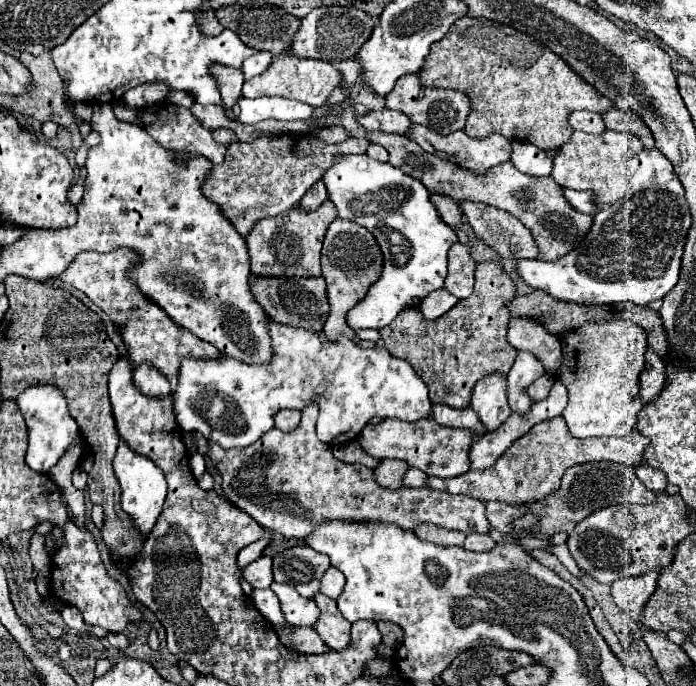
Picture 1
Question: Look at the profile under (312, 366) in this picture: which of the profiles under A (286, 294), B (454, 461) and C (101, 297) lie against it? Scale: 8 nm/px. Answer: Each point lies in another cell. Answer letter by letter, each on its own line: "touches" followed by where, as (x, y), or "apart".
A: touches (292, 325)
B: touches (402, 419)
C: touches (196, 358)

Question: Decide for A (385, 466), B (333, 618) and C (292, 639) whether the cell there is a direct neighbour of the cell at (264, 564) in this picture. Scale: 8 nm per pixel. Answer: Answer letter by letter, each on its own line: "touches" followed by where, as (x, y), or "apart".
A: apart
B: apart
C: apart

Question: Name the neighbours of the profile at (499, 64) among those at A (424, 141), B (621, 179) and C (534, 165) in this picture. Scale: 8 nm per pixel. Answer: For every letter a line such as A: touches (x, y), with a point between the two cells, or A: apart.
A: touches (487, 136)
B: touches (567, 141)
C: touches (529, 143)

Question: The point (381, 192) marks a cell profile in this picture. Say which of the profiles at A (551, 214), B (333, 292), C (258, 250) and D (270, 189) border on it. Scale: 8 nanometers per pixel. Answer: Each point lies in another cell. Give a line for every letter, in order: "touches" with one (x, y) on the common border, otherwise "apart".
A: touches (410, 175)
B: touches (379, 274)
C: touches (334, 206)
D: touches (338, 158)

